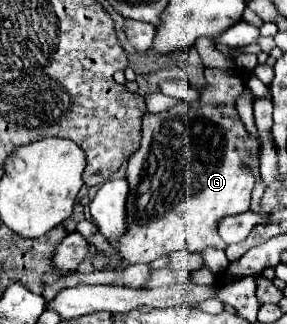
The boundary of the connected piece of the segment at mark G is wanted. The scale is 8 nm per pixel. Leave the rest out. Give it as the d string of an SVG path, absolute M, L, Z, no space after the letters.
M207 72L207 88L201 94L199 102L179 104L163 114L145 114L143 116L143 140L139 150L129 158L127 164L127 182L129 198L125 212L125 238L111 244L117 252L117 258L123 264L153 262L169 252L187 250L201 252L207 248L225 250L227 244L221 241L217 232L217 222L227 214L239 214L249 210L253 174L247 170L243 158L247 154L259 154L257 140L249 138L239 114L235 110L237 96L245 90L241 78L227 78L235 88L211 88L211 72Z

